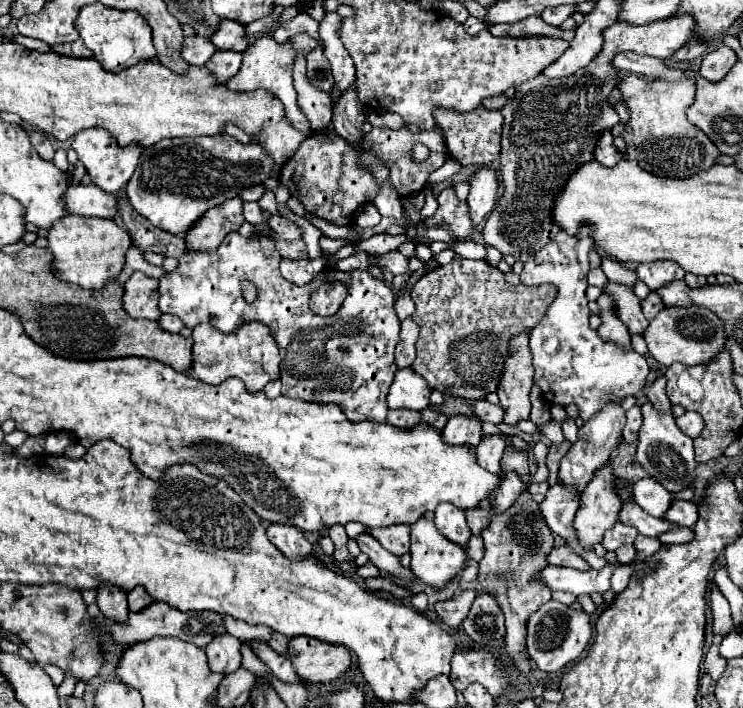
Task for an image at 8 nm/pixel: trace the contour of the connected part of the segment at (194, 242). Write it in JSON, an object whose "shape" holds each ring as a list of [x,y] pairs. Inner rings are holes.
{"shape":[[[230,198],[224,204],[218,204],[186,232],[186,252],[192,250],[202,250],[202,252],[212,252],[220,246],[224,236],[228,232],[238,230],[244,224],[242,218],[242,200],[240,198]]]}

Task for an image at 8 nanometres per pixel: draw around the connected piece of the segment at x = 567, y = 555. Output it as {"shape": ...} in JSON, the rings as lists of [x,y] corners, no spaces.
{"shape":[[[558,546],[548,554],[548,564],[556,566],[578,568],[578,570],[590,570],[588,562],[582,560],[578,554],[574,554],[568,546]]]}

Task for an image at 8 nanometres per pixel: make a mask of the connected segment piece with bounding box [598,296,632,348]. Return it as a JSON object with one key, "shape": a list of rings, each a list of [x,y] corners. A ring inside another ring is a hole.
{"shape":[[[600,296],[598,306],[600,306],[600,318],[602,318],[602,326],[598,328],[598,334],[602,336],[602,340],[614,340],[622,348],[632,348],[628,328],[614,314],[614,304],[610,296]]]}

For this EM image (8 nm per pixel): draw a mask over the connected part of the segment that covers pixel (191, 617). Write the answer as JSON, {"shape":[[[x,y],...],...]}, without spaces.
{"shape":[[[152,602],[140,612],[130,612],[126,624],[112,624],[108,626],[108,634],[112,642],[116,644],[134,644],[142,640],[150,640],[154,636],[176,636],[184,642],[192,642],[198,648],[206,648],[206,644],[212,640],[212,636],[226,632],[222,624],[222,616],[216,612],[178,612],[176,608],[170,608],[170,604],[158,604]]]}

